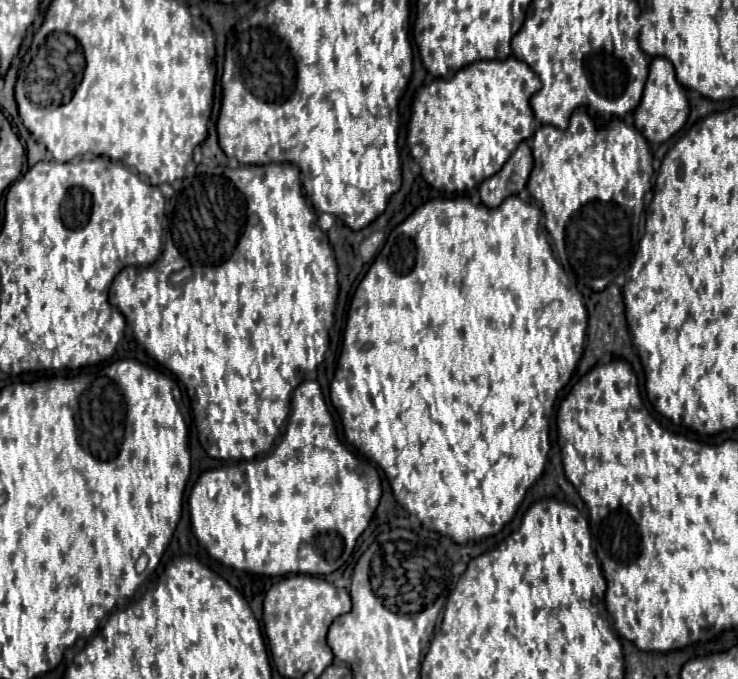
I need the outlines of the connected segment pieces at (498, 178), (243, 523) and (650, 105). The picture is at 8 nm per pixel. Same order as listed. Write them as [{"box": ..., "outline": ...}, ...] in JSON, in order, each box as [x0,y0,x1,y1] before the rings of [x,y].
[{"box":[479,142,533,208],"outline":[[[521,142],[521,146],[517,146],[517,150],[511,154],[505,166],[493,178],[487,178],[479,186],[483,206],[497,208],[505,198],[517,196],[521,190],[525,190],[531,168],[533,168],[531,148],[527,142]]]},{"box":[189,380,381,576],"outline":[[[309,380],[293,392],[289,426],[273,454],[201,474],[189,498],[191,530],[197,538],[199,528],[199,544],[225,566],[265,576],[327,576],[347,562],[357,538],[367,530],[379,498],[381,480],[377,466],[355,458],[345,446],[341,446],[321,388],[317,382]]]},{"box":[635,58,689,146],"outline":[[[653,58],[641,104],[635,110],[635,128],[647,138],[649,144],[657,146],[667,142],[673,134],[677,134],[685,126],[687,118],[689,118],[689,102],[685,96],[685,88],[677,82],[673,74],[671,62],[665,58]]]}]

